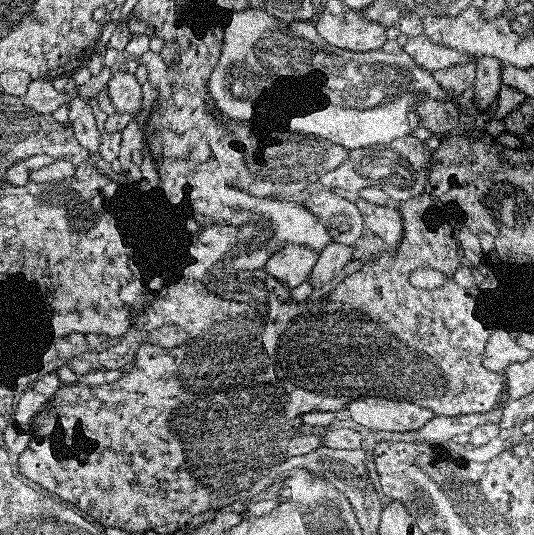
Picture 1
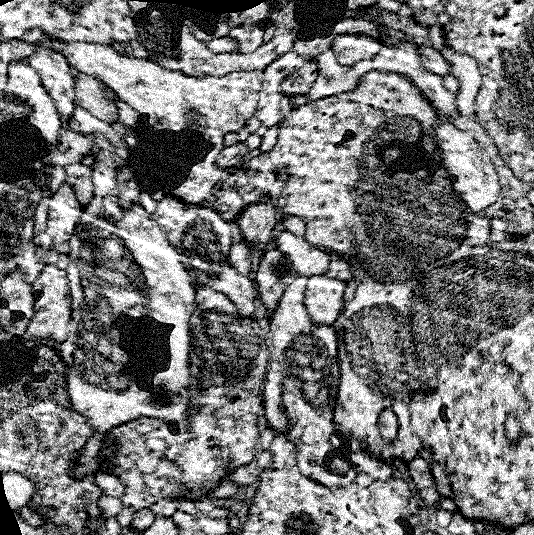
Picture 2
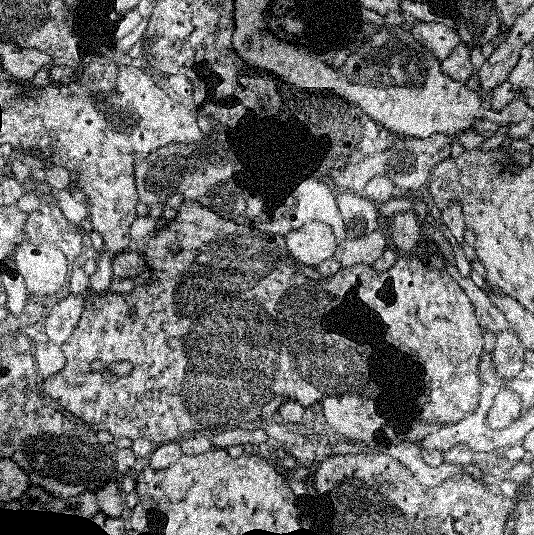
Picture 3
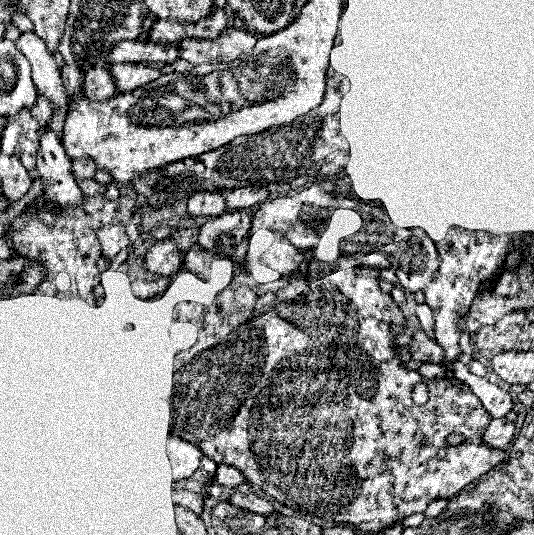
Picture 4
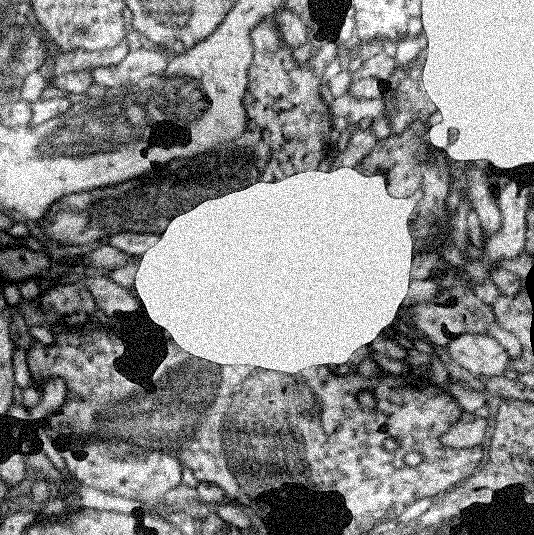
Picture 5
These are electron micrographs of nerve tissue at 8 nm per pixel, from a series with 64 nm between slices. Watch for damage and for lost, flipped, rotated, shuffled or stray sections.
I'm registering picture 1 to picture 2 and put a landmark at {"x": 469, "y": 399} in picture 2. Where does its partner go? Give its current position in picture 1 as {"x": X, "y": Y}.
{"x": 151, "y": 424}

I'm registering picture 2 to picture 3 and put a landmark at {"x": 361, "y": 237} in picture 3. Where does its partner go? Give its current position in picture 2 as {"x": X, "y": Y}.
{"x": 287, "y": 256}

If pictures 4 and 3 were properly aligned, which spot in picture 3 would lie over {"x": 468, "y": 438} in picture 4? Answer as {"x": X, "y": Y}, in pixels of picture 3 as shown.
{"x": 83, "y": 368}

